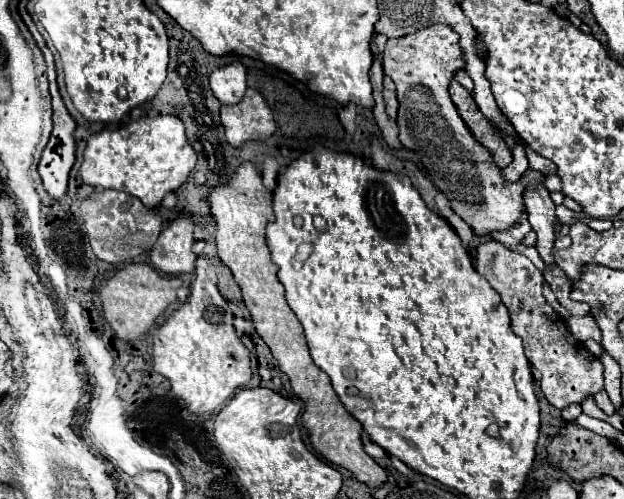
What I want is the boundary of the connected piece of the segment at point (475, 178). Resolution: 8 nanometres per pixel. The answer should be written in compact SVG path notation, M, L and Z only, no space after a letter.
M432 25L426 29L420 29L416 33L388 39L386 49L384 49L384 73L394 79L396 89L398 89L398 129L400 129L400 141L406 149L416 149L420 155L420 161L426 169L430 169L430 179L432 183L448 197L450 207L454 213L458 213L472 229L476 235L488 235L492 229L508 229L514 227L524 211L524 201L522 193L532 181L544 181L544 175L538 171L528 169L518 183L506 183L502 179L500 167L494 165L492 155L488 155L488 149L476 143L476 139L468 133L466 123L460 119L450 95L448 95L448 85L450 79L454 79L454 73L464 69L464 59L458 43L460 35L452 31L448 25Z

